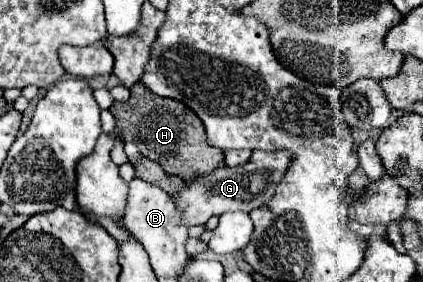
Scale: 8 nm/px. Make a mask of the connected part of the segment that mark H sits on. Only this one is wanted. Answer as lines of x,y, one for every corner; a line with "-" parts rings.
136,82
130,88
130,100
126,104
114,102
110,106
112,116
116,118
116,128
124,142
134,142
138,150
158,162
164,172
176,174
180,178
192,178
196,174
210,174
216,168
242,166
250,158
250,150
218,150
206,142
206,132
200,118
182,102
160,98
152,94
142,82

